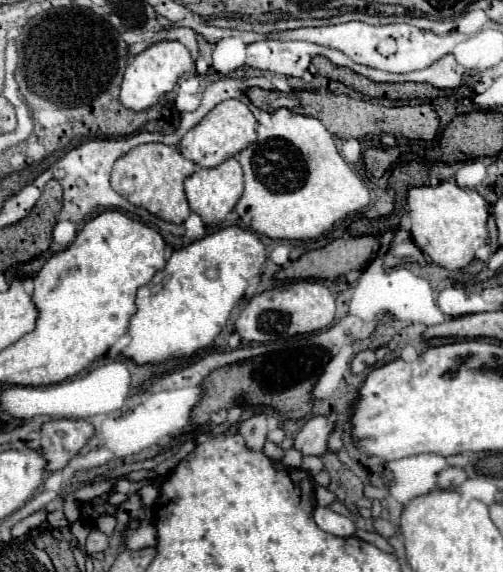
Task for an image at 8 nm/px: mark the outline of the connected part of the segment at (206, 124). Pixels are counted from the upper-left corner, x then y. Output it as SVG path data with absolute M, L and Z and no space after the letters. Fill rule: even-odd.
M225 100L217 104L195 128L191 128L185 134L185 138L179 144L179 152L201 168L215 168L227 158L237 156L241 150L245 150L249 144L257 140L255 126L257 120L247 108L247 104L243 104L241 100Z

